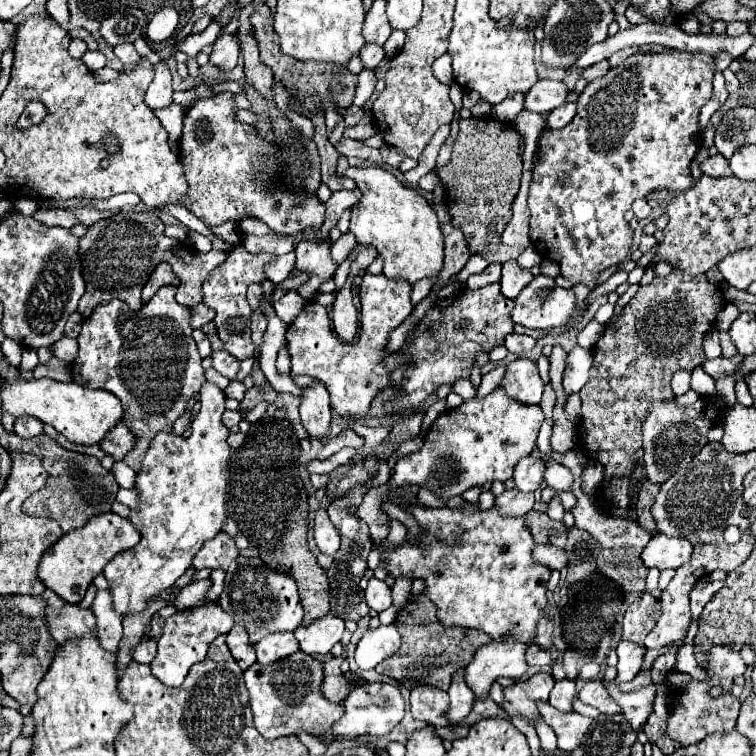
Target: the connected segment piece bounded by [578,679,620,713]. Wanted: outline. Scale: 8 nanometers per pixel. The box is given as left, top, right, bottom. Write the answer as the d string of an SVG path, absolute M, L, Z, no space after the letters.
M598 679L588 681L588 683L580 689L578 697L580 697L582 703L600 709L600 713L620 713L618 703L610 697L610 693L606 691L606 687L604 687Z

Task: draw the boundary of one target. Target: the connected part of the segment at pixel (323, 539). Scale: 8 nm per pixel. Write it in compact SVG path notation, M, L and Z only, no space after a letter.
M318 489L318 499L320 499L320 509L316 513L316 525L314 525L314 539L316 545L320 549L320 553L330 555L332 559L336 557L338 549L340 549L340 535L336 531L336 527L332 525L332 521L326 515L324 503L326 503L326 489Z

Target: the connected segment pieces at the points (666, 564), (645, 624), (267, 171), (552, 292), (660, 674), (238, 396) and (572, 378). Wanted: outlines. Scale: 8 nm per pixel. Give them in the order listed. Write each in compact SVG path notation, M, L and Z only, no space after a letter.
M658 533L650 539L646 549L642 551L642 561L646 567L656 567L664 571L664 569L678 569L680 565L688 563L690 555L692 545L686 539Z
M650 593L640 595L624 615L624 635L622 639L644 647L646 635L656 627L660 619L660 601L650 597Z
M228 91L198 99L184 113L178 155L188 181L188 191L180 197L180 205L192 211L206 225L256 217L272 231L296 235L310 227L320 227L324 221L326 207L318 197L306 197L306 193L282 189L284 185L280 177L274 175L280 171L276 143L260 137L254 125L236 121L234 95Z
M538 275L522 289L512 309L512 321L530 329L562 327L572 315L576 295L572 289L562 289L554 279Z
M668 651L668 653L662 653L654 659L652 663L652 669L650 669L650 675L652 675L652 681L654 683L662 683L666 673L672 671L674 667L674 661L676 661L676 653L674 651Z
M230 381L230 385L226 387L224 393L226 393L226 397L232 397L232 399L236 399L236 401L242 401L244 391L246 391L244 383L240 383L240 381Z
M574 347L568 353L566 371L564 371L564 379L562 379L562 387L564 387L566 395L578 393L588 383L590 367L592 367L592 351L590 349Z

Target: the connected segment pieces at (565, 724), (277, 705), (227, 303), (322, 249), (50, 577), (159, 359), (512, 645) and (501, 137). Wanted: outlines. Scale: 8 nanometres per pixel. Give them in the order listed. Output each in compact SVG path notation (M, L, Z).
M540 701L538 711L540 711L540 717L554 729L554 733L558 737L558 747L564 751L576 749L576 745L582 743L588 727L592 723L590 717L584 717L576 711L570 711L570 713L558 711L550 703L544 703L544 701Z
M294 653L290 657L286 657L284 661L278 661L276 665L260 665L254 663L248 671L244 671L244 679L246 679L246 687L250 691L250 707L254 713L254 723L256 729L260 731L262 737L266 739L278 739L278 737L286 737L286 735L298 735L300 731L306 731L308 735L318 737L324 745L334 743L334 733L332 733L332 725L344 715L344 705L342 703L332 703L322 695L322 681L324 681L324 667L318 659L314 659L308 653Z
M240 245L240 247L236 247L236 249L232 249L228 253L228 259L222 265L218 265L212 271L212 275L208 277L208 281L204 283L204 305L208 305L210 309L216 311L214 323L216 323L220 339L224 341L224 349L232 357L236 357L238 361L254 357L254 343L250 339L250 315L252 315L252 309L250 309L248 301L246 301L246 289L248 289L250 283L262 283L266 279L264 265L268 261L272 261L272 259L274 259L274 255L270 255L270 253L252 255Z
M300 241L294 253L296 253L296 269L308 273L308 281L298 287L298 295L310 299L324 281L334 277L338 265L330 257L330 247L322 243Z
M112 511L96 515L84 527L66 533L56 545L52 545L52 549L48 549L48 553L44 553L38 577L42 577L42 583L48 589L52 589L58 597L62 597L66 603L80 603L94 577L102 573L104 565L120 551L132 549L138 541L140 533L128 519Z
M166 285L158 289L158 293L138 311L132 311L124 301L118 299L112 299L104 305L96 305L92 315L86 317L82 323L82 329L76 339L78 357L70 365L70 373L76 383L92 389L112 391L120 399L124 407L124 423L136 435L134 449L128 451L124 457L124 463L130 465L134 471L140 469L144 453L148 451L148 443L154 439L154 435L158 431L172 431L174 421L186 413L190 399L200 391L204 383L204 369L200 365L202 357L192 339L190 309L178 305L174 295L176 287Z
M512 635L502 637L500 641L490 641L482 645L472 661L466 667L466 681L476 697L486 697L490 685L498 677L520 679L528 665L526 665L526 649L530 643L516 641Z
M492 117L460 119L452 159L438 171L438 177L446 187L444 201L452 215L452 225L464 231L470 253L486 255L502 243L500 237L512 219L512 203L520 185L520 139L512 123L500 123Z

